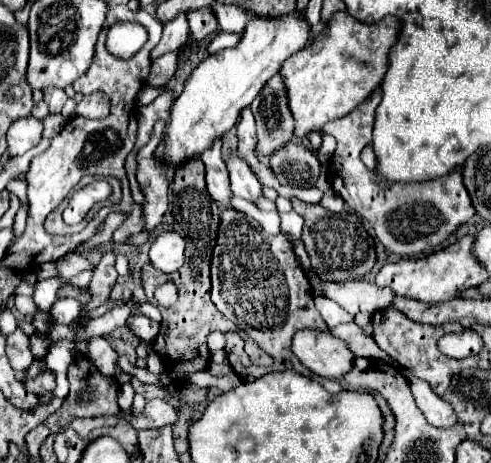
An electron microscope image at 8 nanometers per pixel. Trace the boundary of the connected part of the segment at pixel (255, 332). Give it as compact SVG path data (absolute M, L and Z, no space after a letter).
M231 207L225 209L221 213L219 237L213 249L211 281L211 299L221 315L245 331L275 361L269 369L253 367L247 353L243 351L243 339L239 335L227 333L225 353L233 371L243 381L253 381L263 371L285 371L291 367L297 373L321 383L329 393L341 391L339 381L315 375L291 351L291 337L295 331L305 327L323 327L325 323L313 305L313 287L293 253L293 245L283 235L269 235L253 217L247 217L245 213Z

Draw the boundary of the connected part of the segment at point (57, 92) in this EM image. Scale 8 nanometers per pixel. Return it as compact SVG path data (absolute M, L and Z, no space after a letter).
M57 87L45 89L45 103L49 105L51 113L61 113L61 107L65 101L67 101L67 93L63 89L57 89Z

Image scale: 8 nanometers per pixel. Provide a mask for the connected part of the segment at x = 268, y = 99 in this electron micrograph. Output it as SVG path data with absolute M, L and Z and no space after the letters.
M281 75L269 79L257 99L253 99L251 111L257 119L257 155L269 157L293 139L293 117L287 107Z

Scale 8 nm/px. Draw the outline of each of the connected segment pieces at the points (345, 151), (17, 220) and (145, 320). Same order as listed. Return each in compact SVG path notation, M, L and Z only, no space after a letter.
M377 87L351 113L329 121L323 127L323 131L337 139L335 159L341 161L339 177L343 181L343 189L339 189L339 195L343 197L343 201L357 215L365 217L371 223L387 251L413 257L445 241L459 225L467 223L475 215L475 209L461 179L463 167L457 167L457 171L449 171L449 175L443 175L441 179L429 179L429 183L391 183L389 187L381 187L377 171L367 169L365 163L361 161L361 151L373 143L371 131L379 101L381 89Z
M21 203L19 210L14 217L14 223L12 226L14 236L12 242L17 240L23 234L26 225L27 213L28 207Z
M143 315L129 317L127 327L143 341L153 341L157 337L157 333L159 333L159 323L149 319L149 317L143 317Z

